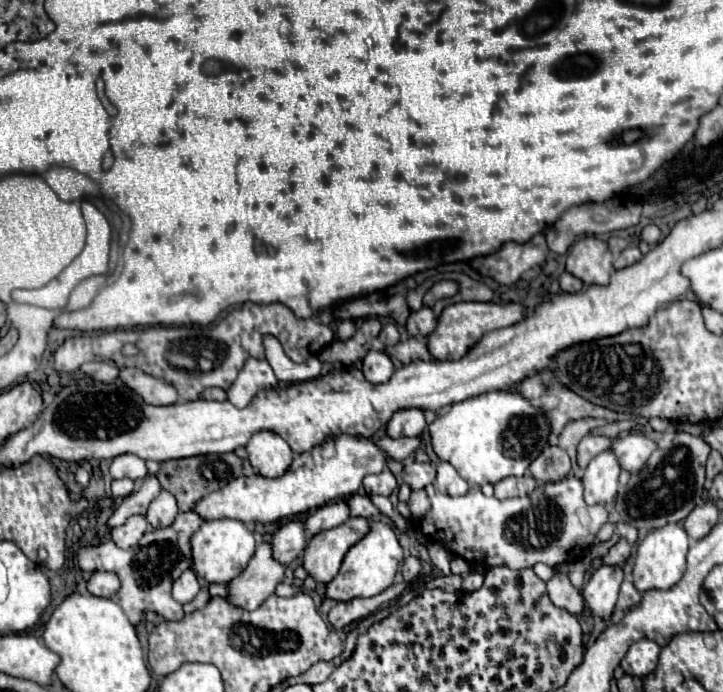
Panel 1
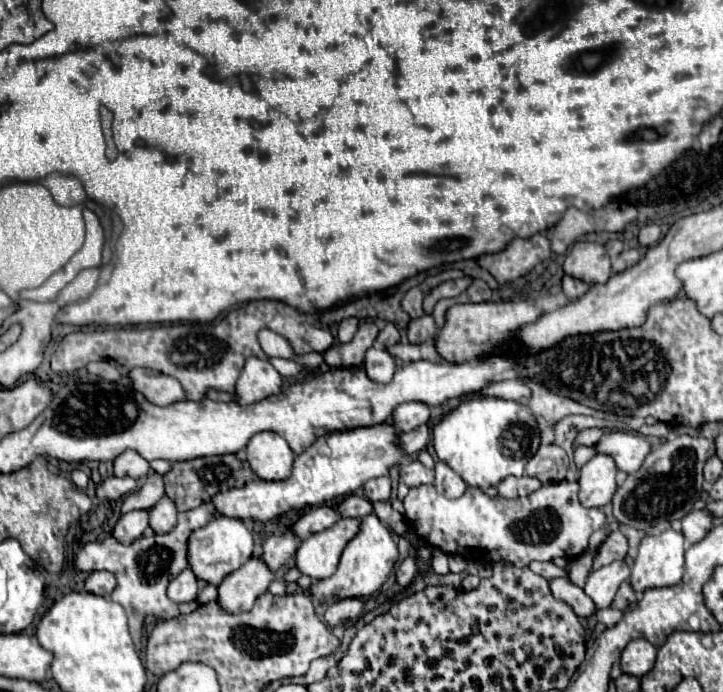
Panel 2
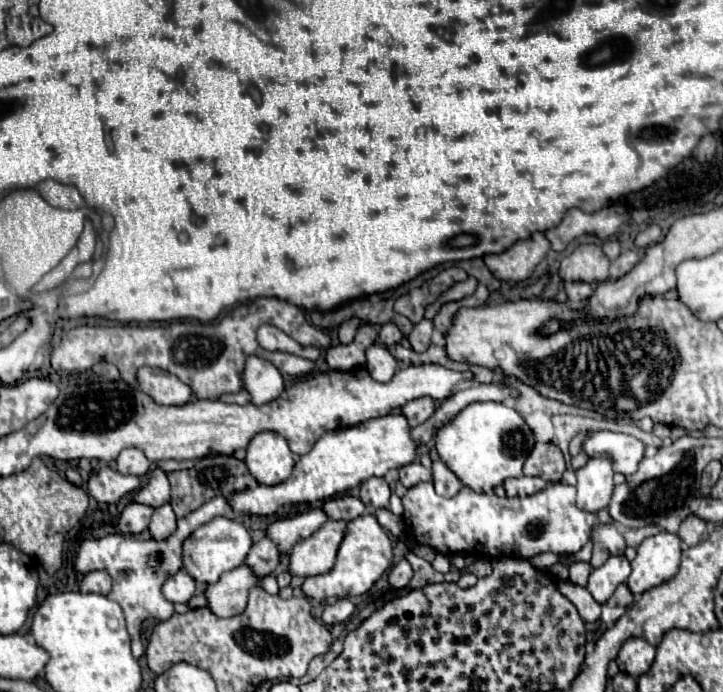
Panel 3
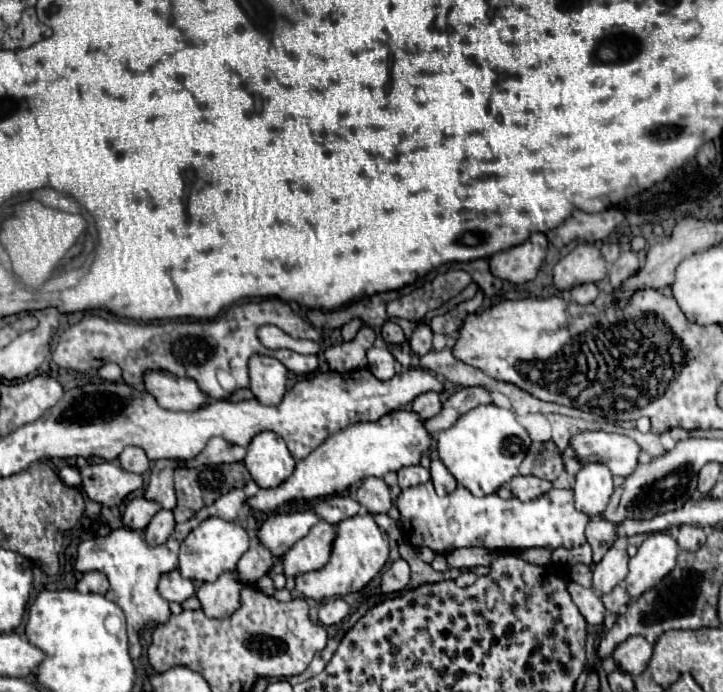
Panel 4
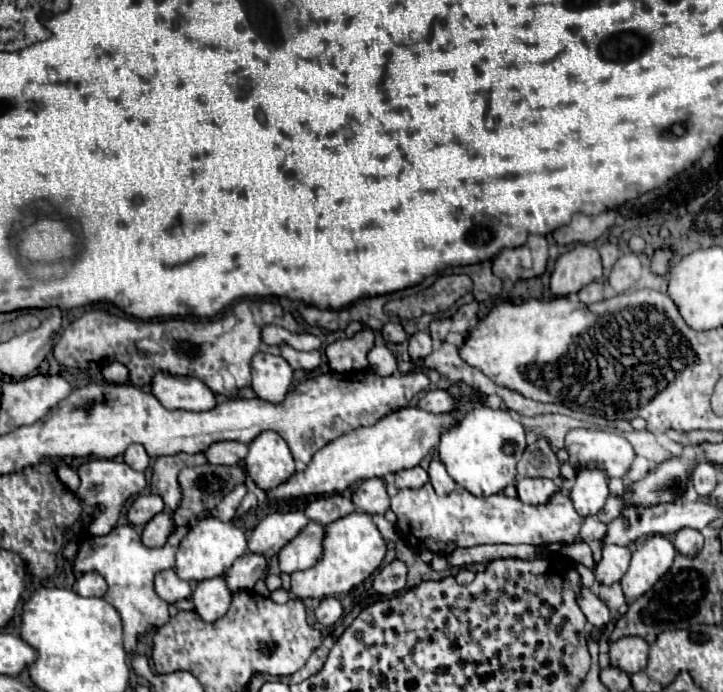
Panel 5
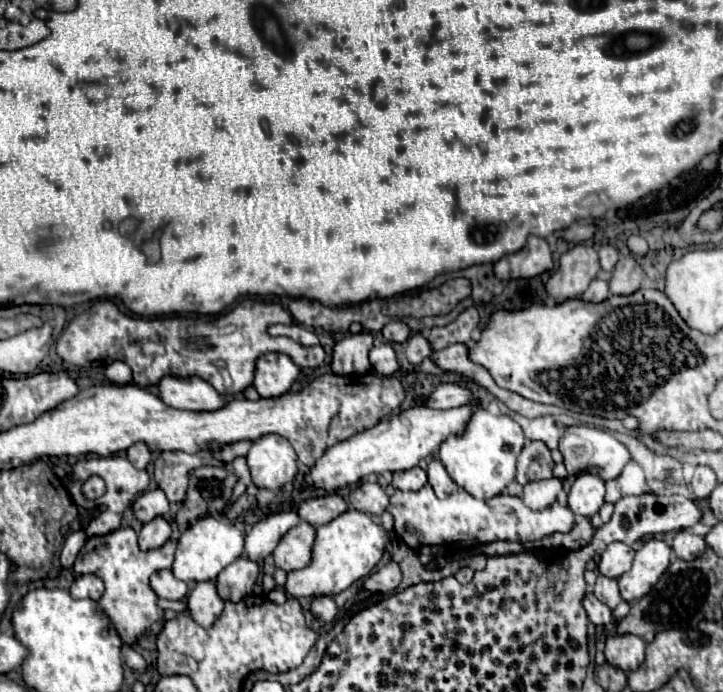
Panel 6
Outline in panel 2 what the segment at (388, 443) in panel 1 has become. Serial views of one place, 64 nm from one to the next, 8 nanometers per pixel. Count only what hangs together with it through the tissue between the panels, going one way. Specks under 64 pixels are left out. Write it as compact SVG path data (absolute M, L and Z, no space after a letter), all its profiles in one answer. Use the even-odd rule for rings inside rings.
M424 424L424 426L420 426L420 428L416 428L416 430L408 432L408 434L400 434L400 438L396 440L396 446L402 448L404 454L414 456L416 452L420 452L426 446L428 438L430 438L430 430Z

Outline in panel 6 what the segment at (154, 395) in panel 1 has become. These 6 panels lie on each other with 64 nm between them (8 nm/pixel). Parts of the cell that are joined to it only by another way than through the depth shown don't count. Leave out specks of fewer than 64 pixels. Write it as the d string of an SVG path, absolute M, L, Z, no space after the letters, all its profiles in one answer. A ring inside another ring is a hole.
M164 376L158 382L158 396L164 404L180 410L216 410L224 404L222 394L218 394L208 382L198 376L176 378Z

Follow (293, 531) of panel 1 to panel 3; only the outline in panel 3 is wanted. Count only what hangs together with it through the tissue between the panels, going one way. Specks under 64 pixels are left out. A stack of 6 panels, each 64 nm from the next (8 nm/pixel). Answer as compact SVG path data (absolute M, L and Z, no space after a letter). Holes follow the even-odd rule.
M268 536L252 546L252 552L248 554L248 560L246 560L246 564L250 568L256 568L256 572L260 572L260 576L272 574L276 570L278 562L280 562L280 550Z

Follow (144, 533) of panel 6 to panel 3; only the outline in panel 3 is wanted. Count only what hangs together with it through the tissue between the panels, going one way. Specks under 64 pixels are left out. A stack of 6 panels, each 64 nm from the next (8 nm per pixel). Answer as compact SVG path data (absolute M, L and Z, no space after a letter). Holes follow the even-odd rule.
M162 504L154 508L152 520L150 520L150 534L156 540L162 540L164 536L170 536L176 530L176 514L170 504Z

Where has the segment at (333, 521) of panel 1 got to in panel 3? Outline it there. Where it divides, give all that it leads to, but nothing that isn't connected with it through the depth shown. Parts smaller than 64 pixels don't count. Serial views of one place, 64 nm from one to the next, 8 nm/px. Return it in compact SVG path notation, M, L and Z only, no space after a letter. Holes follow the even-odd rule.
M314 508L294 518L272 522L266 532L272 540L276 540L276 544L280 544L280 548L284 548L284 552L288 552L300 540L312 536L326 520L328 520L328 514L322 508Z

